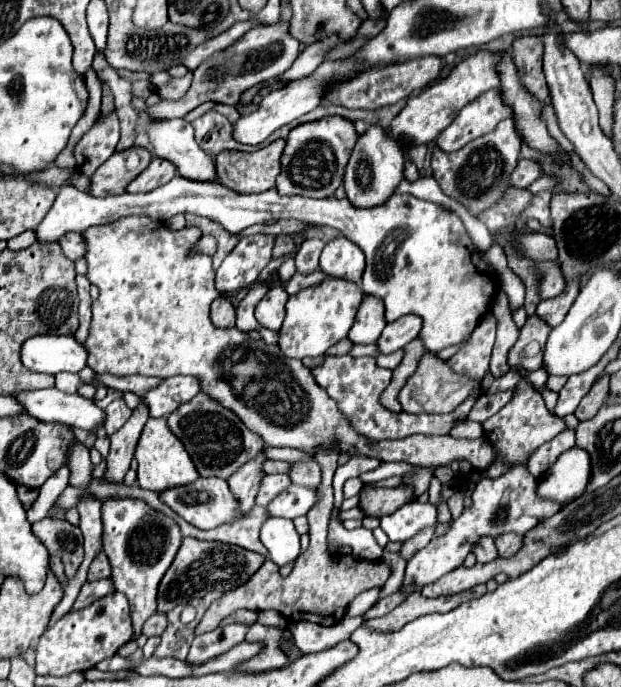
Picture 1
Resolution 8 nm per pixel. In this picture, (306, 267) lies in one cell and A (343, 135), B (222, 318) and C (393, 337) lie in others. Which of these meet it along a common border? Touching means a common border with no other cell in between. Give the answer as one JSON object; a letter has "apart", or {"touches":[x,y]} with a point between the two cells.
{"A":"apart","B":"apart","C":"apart"}

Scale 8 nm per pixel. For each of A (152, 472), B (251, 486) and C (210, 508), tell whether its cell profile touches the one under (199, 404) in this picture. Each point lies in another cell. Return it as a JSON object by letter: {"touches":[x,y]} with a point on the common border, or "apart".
{"A":{"touches":[183,446]},"B":{"touches":[245,462]},"C":{"touches":[214,475]}}

